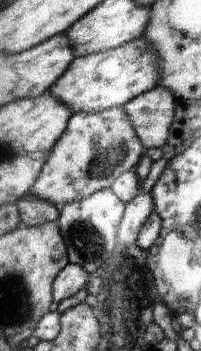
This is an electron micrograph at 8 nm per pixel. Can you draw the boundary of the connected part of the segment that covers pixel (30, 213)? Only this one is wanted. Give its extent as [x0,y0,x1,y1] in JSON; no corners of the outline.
[16,193,61,227]

